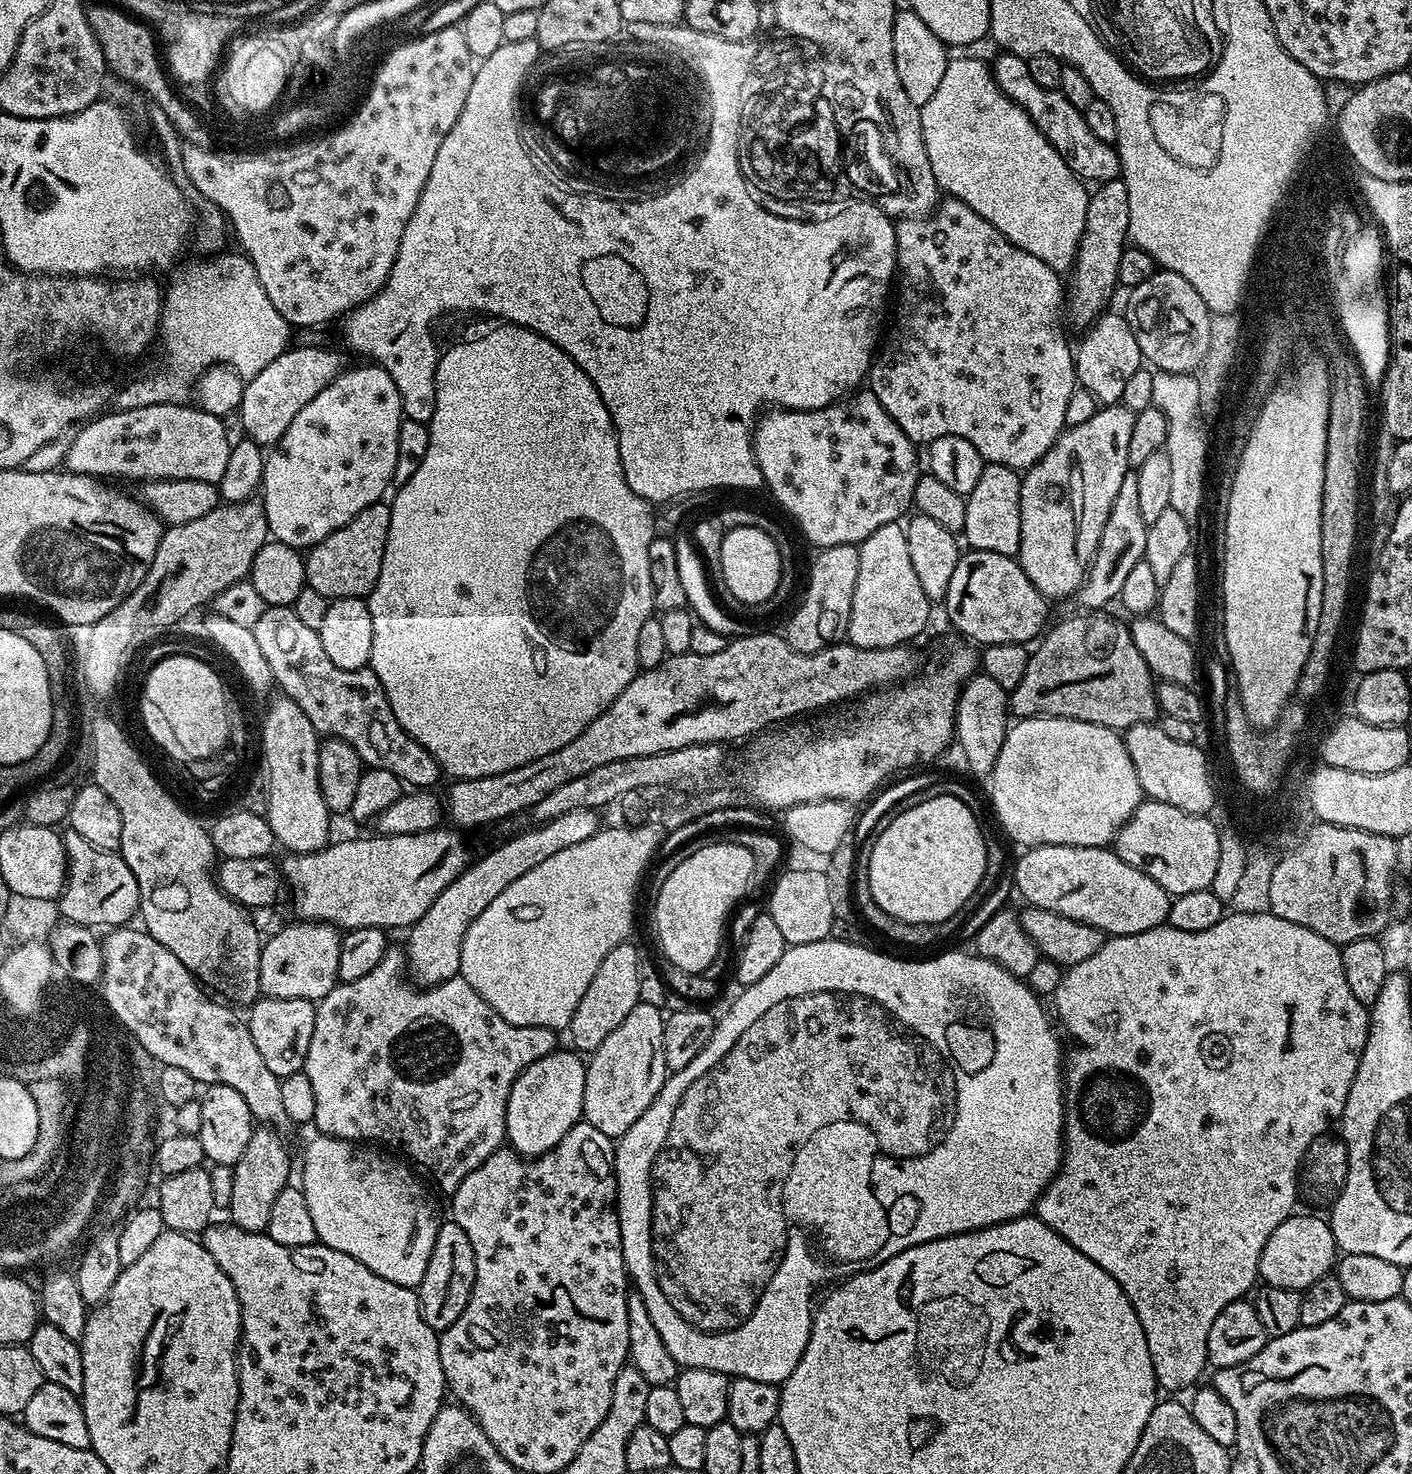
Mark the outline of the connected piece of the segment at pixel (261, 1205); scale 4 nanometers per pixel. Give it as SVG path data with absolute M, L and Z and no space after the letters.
M268 1126L255 1129L246 1142L246 1150L242 1150L242 1158L231 1165L232 1196L228 1200L226 1209L230 1214L231 1223L242 1230L251 1232L264 1232L270 1222L270 1213L274 1207L274 1198L282 1194L282 1190L289 1187L292 1176L292 1160L288 1157L288 1150L279 1131Z

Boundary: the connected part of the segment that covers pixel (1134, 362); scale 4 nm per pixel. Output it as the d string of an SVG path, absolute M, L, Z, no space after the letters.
M1112 311L1097 316L1085 331L1089 332L1081 338L1080 345L1077 343L1074 348L1079 387L1087 390L1100 406L1119 404L1126 381L1142 366L1138 338L1134 338L1134 330L1130 330L1127 315L1120 313L1119 316Z

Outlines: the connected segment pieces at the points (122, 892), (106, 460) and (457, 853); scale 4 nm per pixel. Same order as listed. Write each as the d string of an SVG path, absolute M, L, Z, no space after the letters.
M71 830L65 831L62 837L68 859L68 877L58 901L61 917L72 924L102 927L105 930L135 921L140 910L138 878L134 878L119 851L98 850L98 846L90 846L82 834Z
M155 404L111 411L75 429L76 437L69 442L64 456L63 467L67 471L97 478L126 476L139 482L194 478L219 485L232 449L221 417L188 404Z
M447 827L422 834L371 834L361 840L330 842L317 852L285 855L282 876L287 887L292 887L297 917L334 924L341 930L411 928L430 910L434 898L469 867L463 835Z

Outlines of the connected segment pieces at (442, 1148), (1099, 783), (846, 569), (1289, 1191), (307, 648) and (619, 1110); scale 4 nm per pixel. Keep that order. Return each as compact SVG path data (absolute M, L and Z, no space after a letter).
M390 946L386 950L382 962L378 962L378 966L374 966L374 970L370 970L370 974L362 974L362 978L349 984L337 983L336 987L330 990L330 994L326 994L326 998L322 998L316 1004L314 1038L310 1038L310 1050L306 1050L306 1062L302 1069L306 1078L310 1078L310 1087L314 1090L312 1124L317 1133L325 1136L357 1142L375 1142L377 1145L387 1146L389 1149L401 1148L405 1152L403 1155L413 1165L421 1164L424 1168L433 1168L436 1171L437 1186L445 1194L451 1194L462 1182L462 1178L466 1178L466 1174L470 1174L470 1170L478 1170L478 1166L482 1166L482 1162L486 1162L486 1158L490 1158L490 1154L494 1154L505 1143L506 1106L510 1098L510 1090L514 1086L518 1074L522 1074L522 1070L526 1070L526 1066L530 1066L530 1062L557 1051L557 1033L546 1026L514 1026L510 1022L506 1022L506 1018L502 1018L502 1014L498 1014L498 1010L494 1010L490 1006L490 1002L483 1000L478 994L478 990L474 990L474 986L470 986L470 982L466 982L461 975L450 978L441 984L417 986L415 983L407 984L404 981L404 970L406 974L405 953L401 949L399 952L396 946Z
M1061 716L1017 719L1008 729L1002 750L998 750L998 762L994 762L990 783L992 808L996 811L1001 830L1014 843L1024 844L1025 849L1038 846L1103 848L1111 845L1122 826L1145 799L1138 782L1138 770L1134 770L1124 737L1117 729Z
M854 544L830 546L819 549L815 555L812 569L808 572L808 589L804 592L804 601L788 620L786 639L796 652L817 652L831 644L841 643L848 635L854 586L858 582L859 547Z
M1271 910L1263 911L1236 912L1233 916L1232 913L1226 914L1218 922L1214 922L1210 930L1187 932L1171 926L1161 926L1154 930L1146 930L1142 934L1108 936L1104 944L1098 950L1094 950L1090 958L1086 958L1086 962L1078 962L1065 971L1062 982L1058 982L1058 990L1054 997L1056 1012L1060 1015L1065 1030L1080 1045L1070 1052L1064 1065L1064 1158L1059 1172L1036 1200L1034 1212L1042 1222L1046 1222L1046 1226L1050 1226L1050 1230L1066 1238L1066 1242L1070 1242L1074 1250L1082 1250L1082 1254L1086 1254L1090 1262L1098 1262L1098 1266L1102 1266L1102 1270L1106 1270L1106 1274L1110 1274L1110 1278L1114 1278L1114 1282L1122 1286L1126 1298L1130 1298L1134 1306L1134 1314L1138 1314L1138 1322L1142 1322L1142 1334L1146 1334L1146 1346L1150 1346L1150 1362L1154 1366L1156 1383L1163 1391L1165 1388L1168 1391L1165 1393L1168 1394L1180 1394L1176 1392L1182 1391L1183 1388L1191 1389L1197 1383L1195 1380L1203 1374L1204 1368L1209 1367L1206 1338L1210 1338L1210 1326L1214 1326L1214 1318L1218 1318L1218 1314L1226 1306L1230 1306L1230 1302L1247 1297L1253 1291L1260 1274L1260 1259L1262 1250L1266 1250L1266 1241L1269 1240L1270 1234L1274 1234L1274 1230L1278 1230L1278 1226L1287 1216L1293 1215L1296 1186L1298 1190L1298 1177L1301 1175L1308 1147L1316 1138L1325 1135L1331 1129L1328 1127L1331 1124L1333 1127L1344 1113L1346 1098L1350 1094L1350 1086L1354 1082L1354 1074L1358 1070L1358 1062L1362 1058L1362 1050L1368 1037L1369 1009L1362 1002L1358 1002L1358 998L1354 998L1350 985L1346 983L1346 970L1342 970L1341 945L1322 938L1322 934L1314 934L1314 930L1306 930L1306 926L1286 922L1286 918L1278 918Z
M268 606L251 630L266 662L270 662L275 687L302 706L302 714L310 718L310 726L317 734L346 741L358 750L358 758L365 766L390 770L413 789L431 789L432 783L441 779L440 763L402 730L371 667L342 670L342 666L334 666L322 650L320 633L305 626L291 606Z
M636 1004L634 1010L626 1014L622 1026L587 1057L583 1123L594 1126L594 1130L602 1130L602 1134L619 1138L646 1114L650 1102L654 1102L670 1075L662 1050L664 1017L665 1013L652 1004Z

